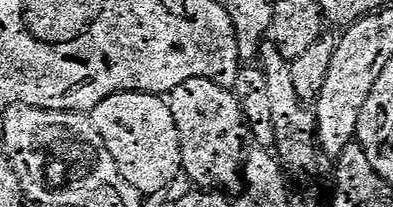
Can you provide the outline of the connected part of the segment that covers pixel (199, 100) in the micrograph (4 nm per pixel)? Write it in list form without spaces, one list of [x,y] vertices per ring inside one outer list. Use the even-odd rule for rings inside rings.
[[[189,78],[189,82],[181,82],[169,93],[169,103],[181,142],[182,171],[192,185],[211,190],[223,186],[219,184],[236,183],[245,159],[245,125],[234,91],[209,78]]]

